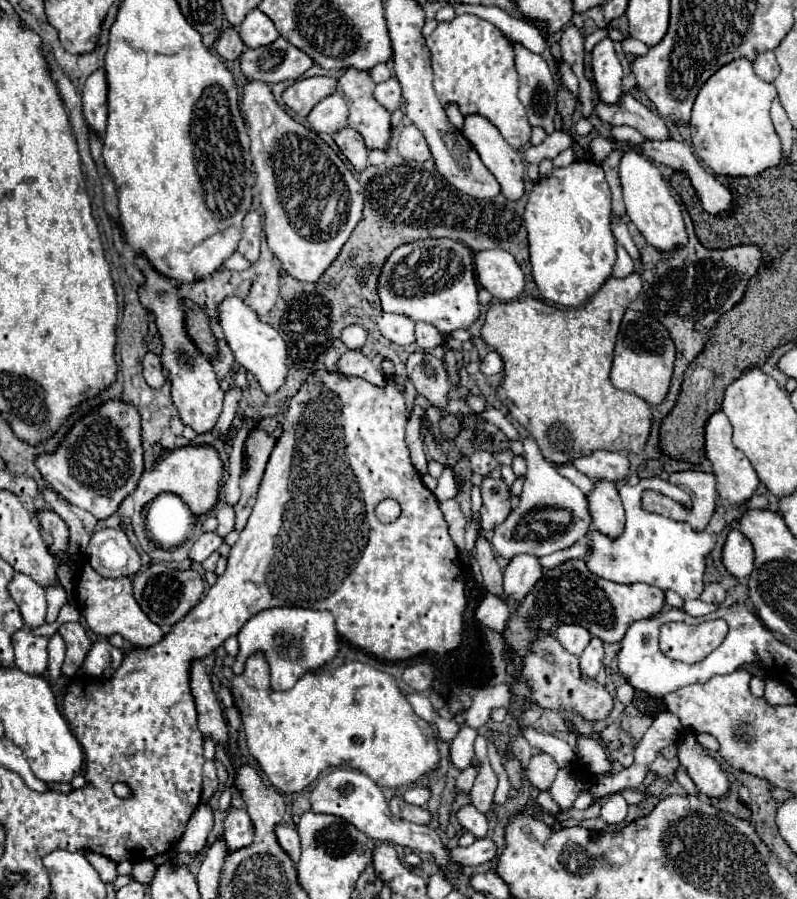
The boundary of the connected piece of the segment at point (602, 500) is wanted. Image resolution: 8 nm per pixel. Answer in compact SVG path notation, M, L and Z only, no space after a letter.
M595 482L595 490L587 496L593 516L593 528L609 538L621 536L625 528L625 510L613 482Z

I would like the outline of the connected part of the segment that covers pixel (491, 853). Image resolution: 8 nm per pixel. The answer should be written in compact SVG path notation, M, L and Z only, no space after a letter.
M485 836L481 840L475 840L471 846L467 848L461 848L461 846L455 846L451 850L451 856L453 860L457 860L461 866L479 866L483 862L489 862L497 856L497 846L495 842Z

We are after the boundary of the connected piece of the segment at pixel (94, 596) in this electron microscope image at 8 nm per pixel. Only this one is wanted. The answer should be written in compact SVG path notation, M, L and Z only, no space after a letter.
M85 560L79 562L79 574L77 574L77 608L85 614L87 624L93 632L99 636L111 636L119 634L123 640L131 642L135 648L147 648L157 644L163 638L163 630L153 624L145 612L139 608L139 604L133 598L133 586L129 578L103 578L99 576Z

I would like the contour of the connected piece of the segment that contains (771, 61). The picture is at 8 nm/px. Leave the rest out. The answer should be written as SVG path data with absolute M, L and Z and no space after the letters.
M761 52L761 54L757 54L753 66L755 66L755 74L759 78L763 78L765 82L773 82L779 76L779 64L777 64L773 52Z

